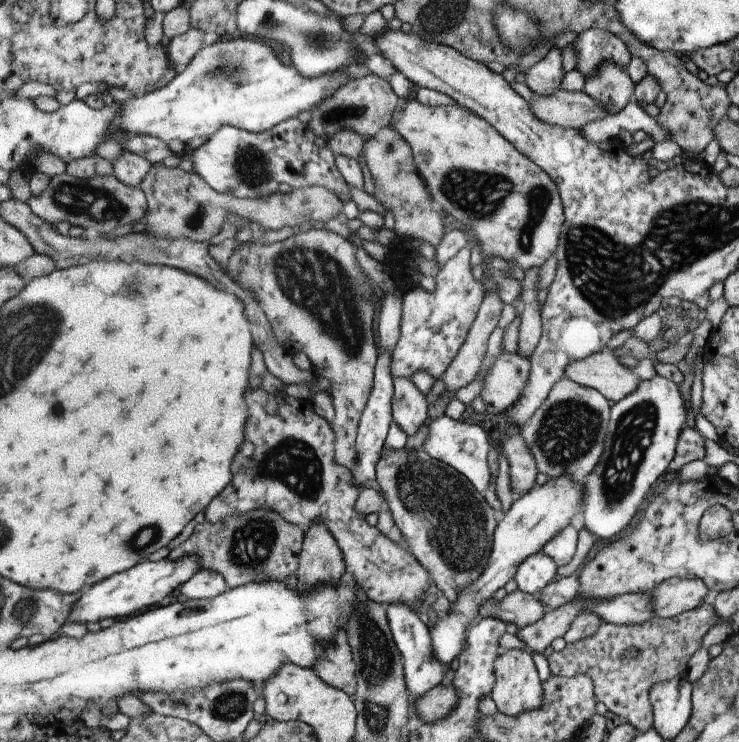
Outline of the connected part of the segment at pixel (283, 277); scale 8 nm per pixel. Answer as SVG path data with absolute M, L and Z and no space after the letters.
M315 226L309 232L297 230L297 234L285 242L265 246L243 244L243 248L235 252L231 268L245 270L229 270L243 286L247 286L247 250L253 264L249 266L249 288L265 306L277 338L289 348L289 354L297 350L297 354L305 352L313 360L317 380L331 380L329 394L335 408L335 420L331 424L337 434L335 458L337 464L355 470L359 466L359 424L375 390L381 350L377 350L373 334L377 288L357 262L353 238L345 240L335 232Z

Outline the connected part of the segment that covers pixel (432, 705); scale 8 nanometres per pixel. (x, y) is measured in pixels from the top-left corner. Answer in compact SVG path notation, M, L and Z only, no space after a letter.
M443 684L443 686L435 686L433 690L429 690L427 694L423 694L421 698L415 700L413 706L413 714L423 722L423 724L431 724L431 722L439 722L447 716L453 714L453 710L459 704L459 692L453 684Z

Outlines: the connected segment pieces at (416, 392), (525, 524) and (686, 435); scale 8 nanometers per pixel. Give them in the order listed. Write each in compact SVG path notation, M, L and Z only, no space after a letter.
M407 378L395 380L395 400L393 400L393 414L395 426L405 430L409 438L417 436L429 422L429 402L425 394Z
M563 476L559 480L547 480L545 486L531 488L527 494L517 496L511 504L511 508L501 514L499 528L495 532L495 548L491 550L491 558L487 564L487 570L475 584L461 590L457 602L451 604L451 610L445 614L439 614L435 624L429 628L431 640L433 640L433 652L435 658L443 664L451 664L455 658L463 654L463 648L467 648L467 636L469 630L481 620L481 610L495 596L497 588L503 588L509 580L515 578L515 572L519 566L529 558L535 556L535 552L541 552L545 544L549 544L571 520L571 516L583 512L583 488L581 484L575 484L571 476Z
M681 428L677 442L675 442L675 456L671 460L671 464L667 466L669 472L679 472L683 464L691 462L691 460L703 460L705 456L705 444L703 444L703 436L695 430L695 428Z

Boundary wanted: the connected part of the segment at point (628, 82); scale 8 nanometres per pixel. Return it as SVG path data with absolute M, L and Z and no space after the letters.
M605 62L601 68L597 68L595 76L585 80L583 92L601 102L609 116L615 116L629 100L633 100L635 82L629 78L625 68Z

